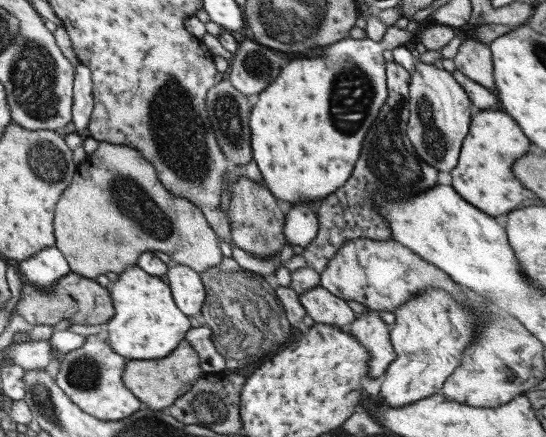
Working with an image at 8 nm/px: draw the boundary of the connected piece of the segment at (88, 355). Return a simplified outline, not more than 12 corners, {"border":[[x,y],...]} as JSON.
{"border":[[107,341],[61,357],[57,385],[87,415],[121,421],[143,405]]}

